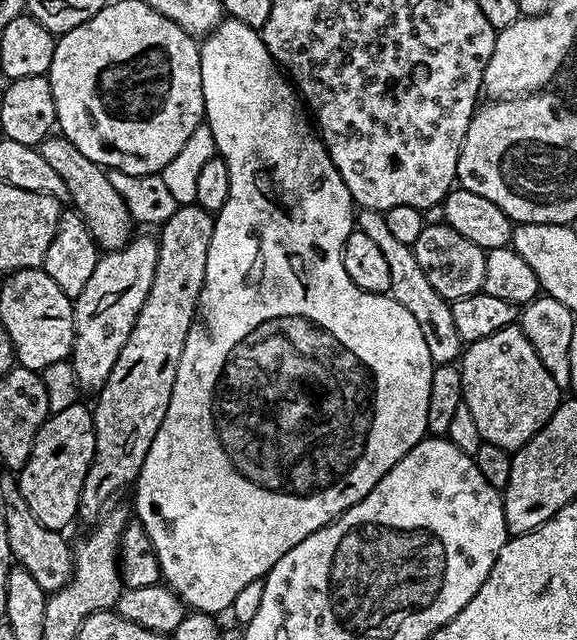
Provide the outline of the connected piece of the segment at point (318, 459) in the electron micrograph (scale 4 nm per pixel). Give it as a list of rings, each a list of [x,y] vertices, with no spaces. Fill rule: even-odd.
[[[225,18],[209,36],[203,37],[200,44],[200,65],[200,89],[204,95],[206,123],[214,134],[218,155],[230,170],[230,198],[226,198],[226,206],[222,206],[222,210],[214,216],[216,225],[210,238],[210,254],[206,254],[206,278],[200,292],[199,320],[193,324],[186,338],[166,418],[162,418],[162,426],[158,426],[158,434],[150,442],[146,462],[142,462],[142,470],[136,477],[134,516],[144,527],[154,546],[161,577],[168,587],[189,609],[221,614],[220,612],[227,613],[231,609],[234,597],[242,591],[242,586],[263,580],[278,562],[278,558],[294,550],[294,546],[298,546],[302,538],[310,538],[310,534],[337,520],[343,512],[350,510],[350,506],[362,502],[362,498],[366,498],[366,494],[370,494],[370,490],[378,486],[380,479],[419,440],[425,439],[428,432],[426,410],[430,406],[430,378],[434,365],[430,349],[426,347],[426,338],[422,338],[422,329],[418,327],[414,314],[406,310],[406,306],[402,306],[389,294],[367,292],[350,282],[350,274],[346,274],[346,266],[342,262],[342,245],[354,231],[352,195],[350,190],[346,190],[346,182],[342,182],[313,121],[306,115],[305,105],[297,89],[289,83],[280,65],[268,53],[263,35],[257,29],[246,26],[246,22]],[[311,200],[328,208],[336,240],[319,240],[312,228],[302,229],[301,237],[296,236],[293,240],[284,236],[288,224],[294,223],[296,216],[307,210]]]

